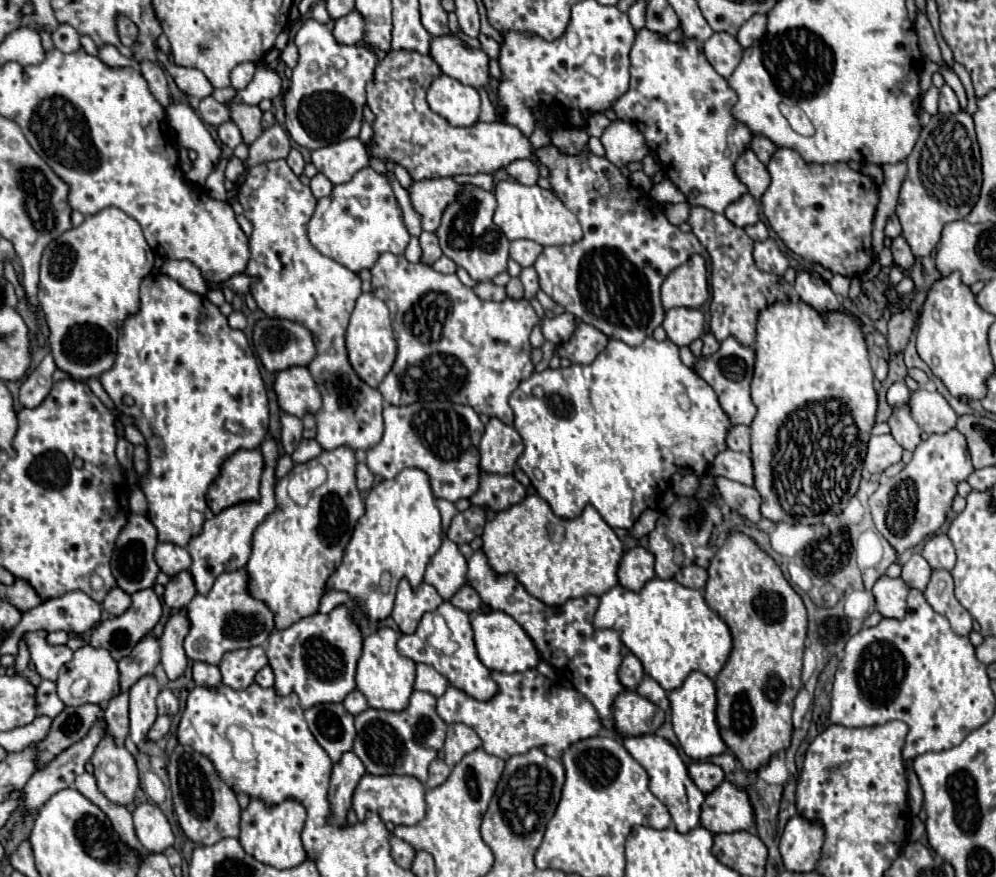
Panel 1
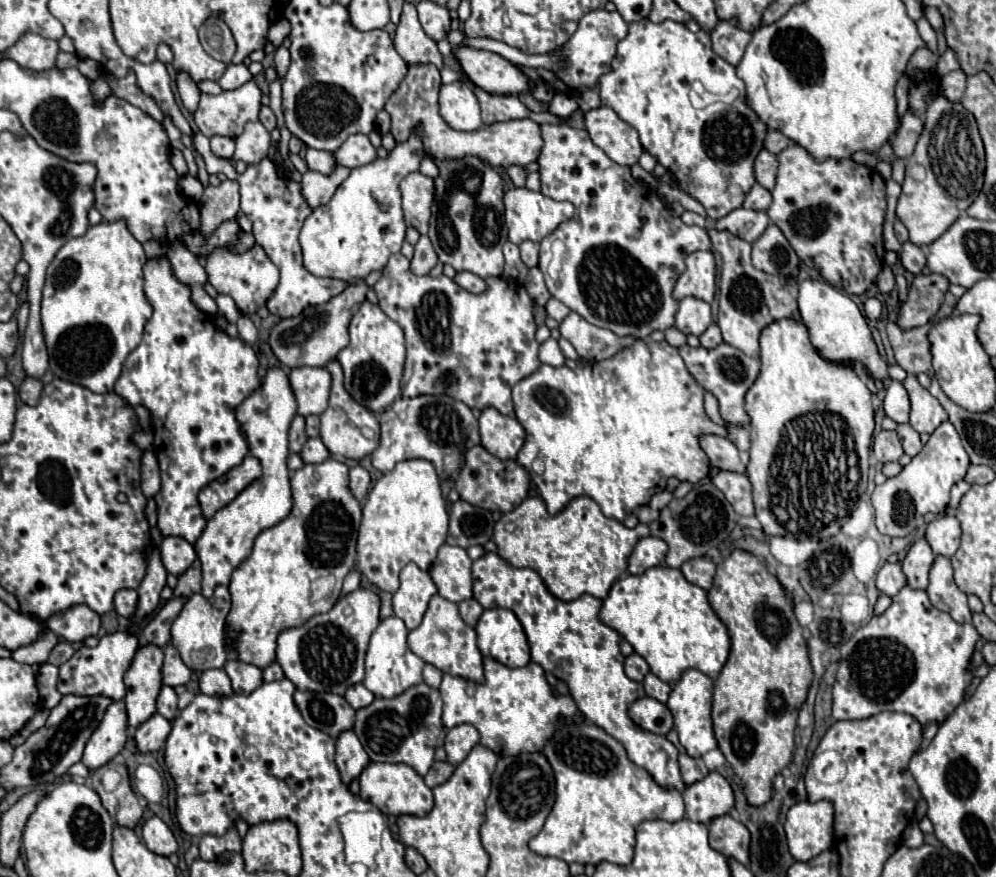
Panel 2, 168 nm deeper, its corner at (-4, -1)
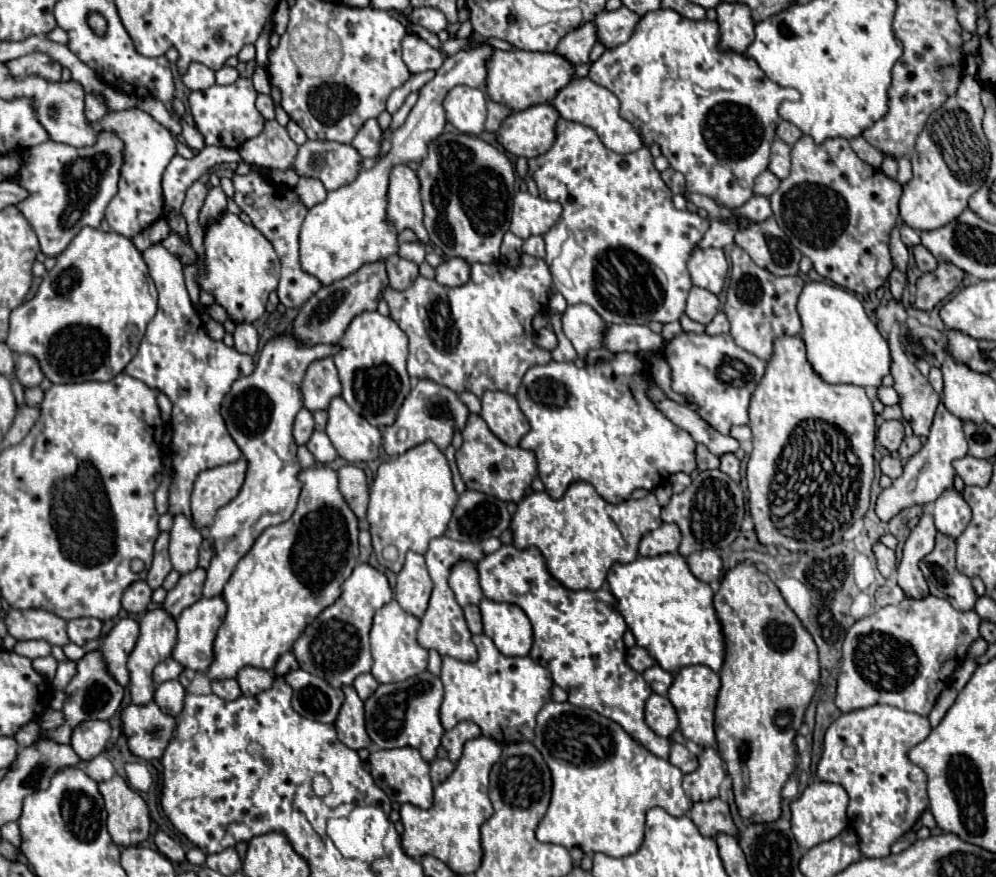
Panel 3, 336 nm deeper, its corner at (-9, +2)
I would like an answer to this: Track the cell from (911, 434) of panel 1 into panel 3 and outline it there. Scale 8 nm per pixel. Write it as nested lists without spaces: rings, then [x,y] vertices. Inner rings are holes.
[[[910,434],[910,436],[906,436],[904,438],[904,442],[902,442],[902,446],[900,446],[900,456],[902,456],[902,460],[908,460],[910,456],[914,456],[918,450],[922,448],[922,442],[920,442],[920,438],[918,436],[914,436],[914,434]]]

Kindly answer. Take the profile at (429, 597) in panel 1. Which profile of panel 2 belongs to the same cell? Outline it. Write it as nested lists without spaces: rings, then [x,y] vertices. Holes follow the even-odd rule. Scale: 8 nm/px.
[[[409,563],[401,571],[401,585],[393,593],[393,609],[399,619],[405,621],[407,629],[415,629],[425,611],[429,599],[437,593],[437,587],[427,571],[421,571],[415,563]]]

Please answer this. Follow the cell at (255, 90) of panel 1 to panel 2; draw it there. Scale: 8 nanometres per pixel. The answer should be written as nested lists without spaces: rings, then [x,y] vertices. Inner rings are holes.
[[[247,81],[245,85],[231,89],[231,91],[221,91],[219,95],[201,95],[199,107],[195,111],[195,123],[199,127],[199,131],[205,137],[215,137],[215,135],[223,135],[223,137],[239,137],[243,133],[245,123],[249,121],[257,121],[259,115],[259,107],[261,107],[261,89],[255,85],[255,81]]]

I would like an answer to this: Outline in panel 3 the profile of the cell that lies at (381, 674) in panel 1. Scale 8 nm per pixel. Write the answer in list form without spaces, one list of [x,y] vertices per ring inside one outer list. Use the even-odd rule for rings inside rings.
[[[396,600],[382,606],[376,616],[370,630],[370,644],[372,644],[372,676],[380,684],[390,682],[402,682],[406,678],[412,678],[414,674],[422,674],[422,670],[428,668],[428,650],[424,650],[416,642],[416,628],[420,626],[420,620],[412,614],[404,612]]]

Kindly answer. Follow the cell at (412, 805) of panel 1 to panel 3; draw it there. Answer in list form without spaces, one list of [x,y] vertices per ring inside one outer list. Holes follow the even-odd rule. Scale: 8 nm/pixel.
[[[394,748],[394,750],[372,750],[370,758],[370,774],[378,788],[386,792],[392,802],[412,804],[428,810],[432,806],[432,782],[430,782],[430,764],[422,760],[420,752],[414,748]]]

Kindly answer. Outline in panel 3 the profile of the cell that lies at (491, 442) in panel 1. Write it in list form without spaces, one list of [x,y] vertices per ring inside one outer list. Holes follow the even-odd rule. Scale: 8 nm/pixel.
[[[484,392],[480,416],[492,434],[508,446],[518,446],[524,434],[530,430],[530,424],[518,408],[516,398],[506,392]]]

